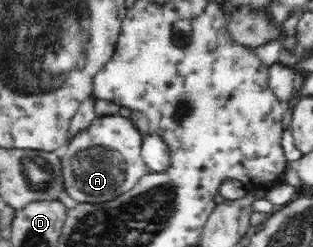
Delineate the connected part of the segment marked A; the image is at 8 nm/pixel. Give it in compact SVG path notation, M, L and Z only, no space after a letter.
M105 115L98 117L88 126L79 136L68 140L65 146L66 152L61 158L62 176L64 190L77 202L82 203L102 203L109 202L117 198L120 194L129 191L132 187L137 186L137 182L148 174L146 162L141 156L141 146L143 136L129 118L121 115Z

